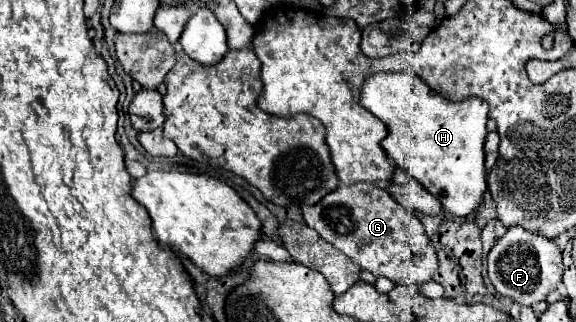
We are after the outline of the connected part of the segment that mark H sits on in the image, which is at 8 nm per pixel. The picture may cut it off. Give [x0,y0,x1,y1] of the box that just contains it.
[361,72,489,218]

